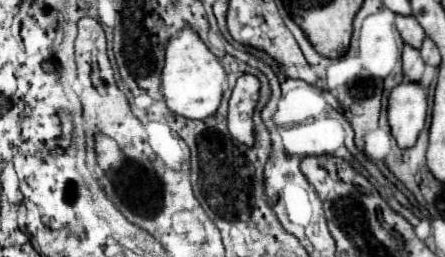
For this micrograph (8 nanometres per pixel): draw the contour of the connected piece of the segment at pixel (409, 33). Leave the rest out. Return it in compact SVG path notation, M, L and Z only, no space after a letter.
M396 16L396 28L400 32L400 36L404 38L406 44L414 46L414 48L420 48L422 46L422 40L426 38L426 32L424 28L418 24L418 20L414 20L414 16Z

